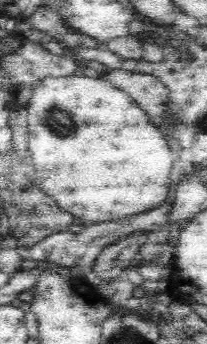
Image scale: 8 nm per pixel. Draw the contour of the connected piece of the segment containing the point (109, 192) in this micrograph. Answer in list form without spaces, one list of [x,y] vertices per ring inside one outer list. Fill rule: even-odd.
[[[75,74],[45,75],[44,78],[37,79],[32,84],[32,95],[25,108],[27,110],[27,126],[30,130],[28,136],[30,152],[28,154],[32,154],[31,165],[36,170],[35,183],[40,190],[44,191],[44,194],[51,196],[63,211],[74,214],[79,222],[78,226],[108,222],[108,220],[122,220],[126,216],[134,216],[134,214],[140,214],[144,210],[152,210],[152,206],[162,204],[164,198],[168,196],[168,178],[170,178],[170,170],[172,170],[170,146],[166,144],[166,140],[158,132],[158,128],[154,128],[150,124],[148,115],[130,98],[131,96],[128,96],[122,89],[118,89],[106,79],[102,77],[89,78],[83,74],[80,76]]]

